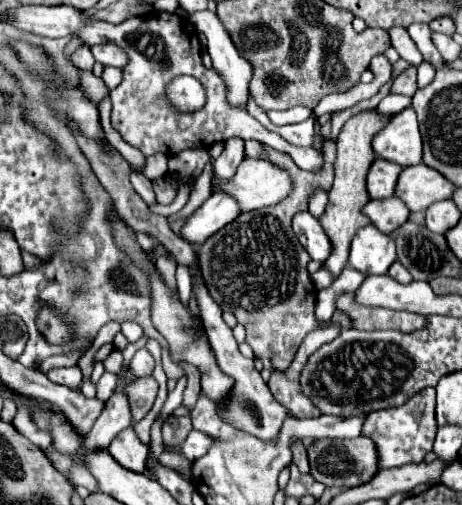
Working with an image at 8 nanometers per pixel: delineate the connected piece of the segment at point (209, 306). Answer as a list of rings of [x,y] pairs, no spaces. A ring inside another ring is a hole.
[[[202,278],[194,280],[196,284],[196,298],[198,298],[198,306],[200,306],[200,314],[202,314],[202,322],[204,322],[204,328],[206,328],[206,334],[208,334],[208,342],[212,346],[212,352],[216,356],[216,362],[218,362],[218,368],[230,376],[234,380],[234,386],[228,394],[228,398],[224,402],[218,402],[216,404],[216,412],[218,416],[228,422],[230,426],[238,428],[238,430],[244,430],[264,442],[274,442],[280,434],[280,428],[282,428],[282,422],[286,418],[292,417],[288,408],[284,408],[280,402],[274,400],[274,396],[270,394],[266,382],[262,380],[260,372],[254,368],[254,358],[244,358],[238,350],[238,342],[234,340],[232,336],[232,328],[222,320],[222,308],[210,298]]]

